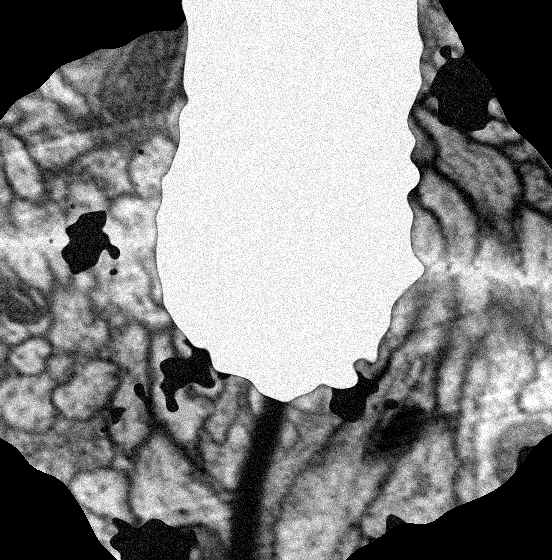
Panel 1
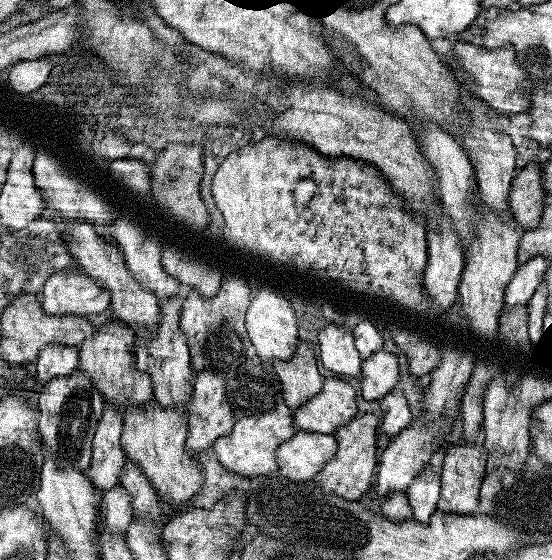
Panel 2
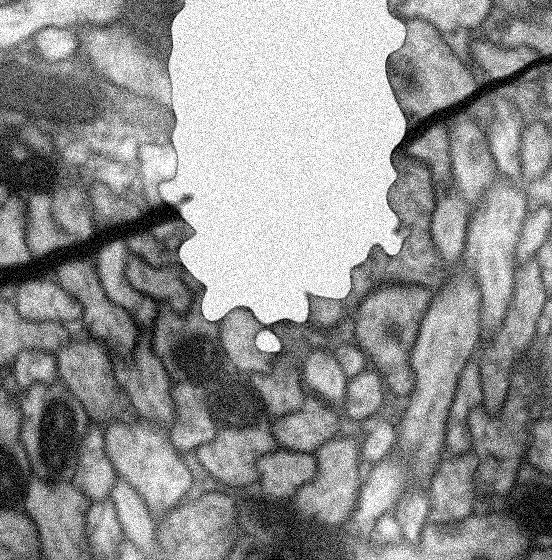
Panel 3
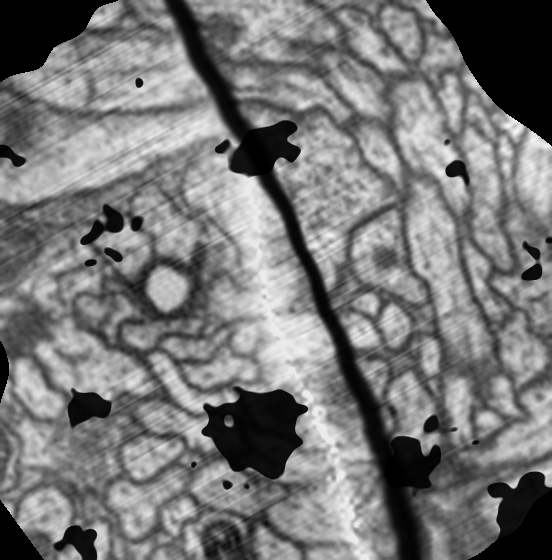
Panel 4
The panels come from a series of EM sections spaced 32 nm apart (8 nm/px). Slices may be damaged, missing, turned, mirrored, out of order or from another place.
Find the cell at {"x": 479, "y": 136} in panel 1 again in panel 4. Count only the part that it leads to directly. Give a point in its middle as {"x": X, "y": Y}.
{"x": 452, "y": 94}

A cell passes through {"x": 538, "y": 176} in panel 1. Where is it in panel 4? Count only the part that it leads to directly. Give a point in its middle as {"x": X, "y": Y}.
{"x": 401, "y": 25}

